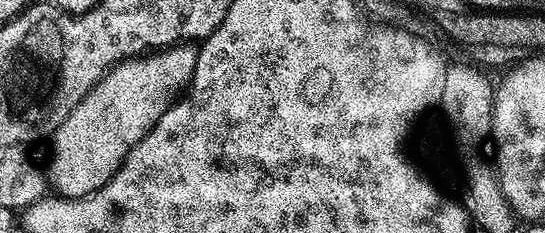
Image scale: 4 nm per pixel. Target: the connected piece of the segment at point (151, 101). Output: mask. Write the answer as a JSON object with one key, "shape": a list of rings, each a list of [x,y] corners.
{"shape":[[[181,44],[176,47],[167,49],[164,53],[157,56],[144,56],[139,60],[129,60],[121,63],[119,66],[110,70],[108,74],[105,75],[104,81],[98,83],[98,85],[87,94],[83,101],[78,104],[78,108],[74,110],[71,116],[57,128],[56,133],[52,135],[50,139],[50,145],[52,145],[52,174],[50,170],[50,182],[53,187],[56,186],[61,195],[65,198],[81,198],[87,194],[93,194],[95,190],[101,190],[103,186],[110,181],[115,174],[120,170],[120,165],[128,158],[130,151],[136,147],[137,144],[142,141],[142,139],[149,134],[149,132],[156,127],[156,121],[160,119],[165,112],[168,110],[169,106],[173,102],[177,101],[187,91],[192,77],[194,76],[194,68],[196,67],[196,55],[198,53],[197,47],[192,44]]]}

